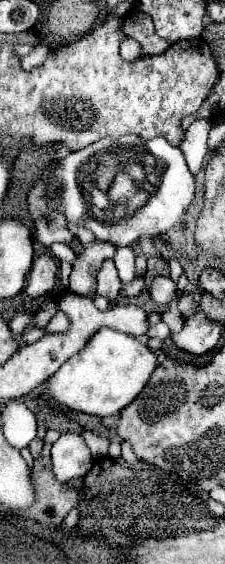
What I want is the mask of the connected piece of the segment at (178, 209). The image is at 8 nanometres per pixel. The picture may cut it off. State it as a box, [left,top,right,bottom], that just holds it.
[50,134,196,246]

